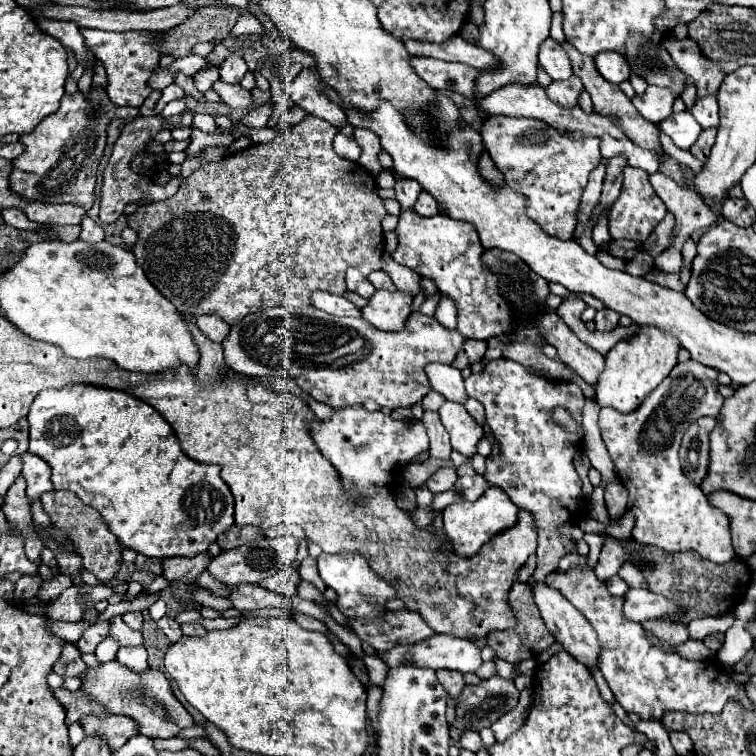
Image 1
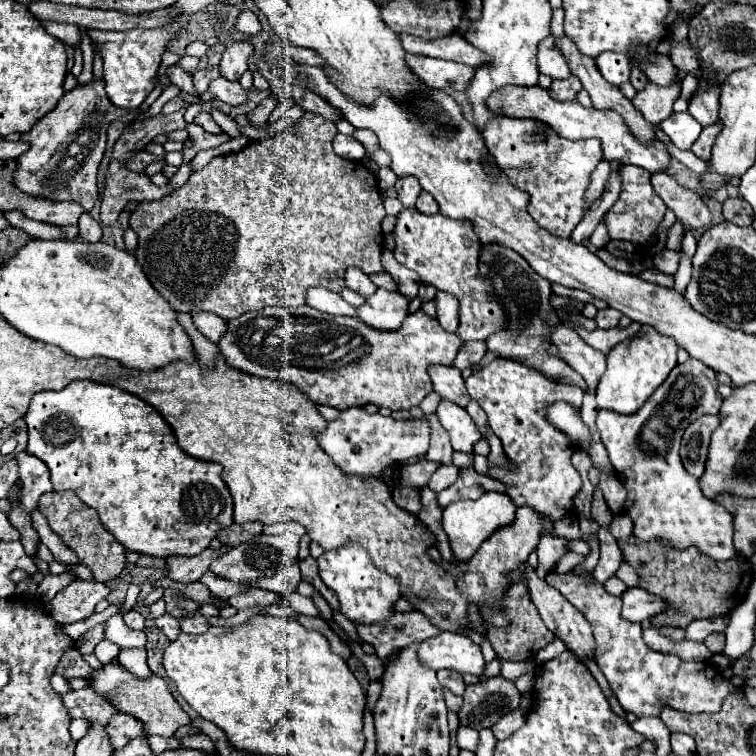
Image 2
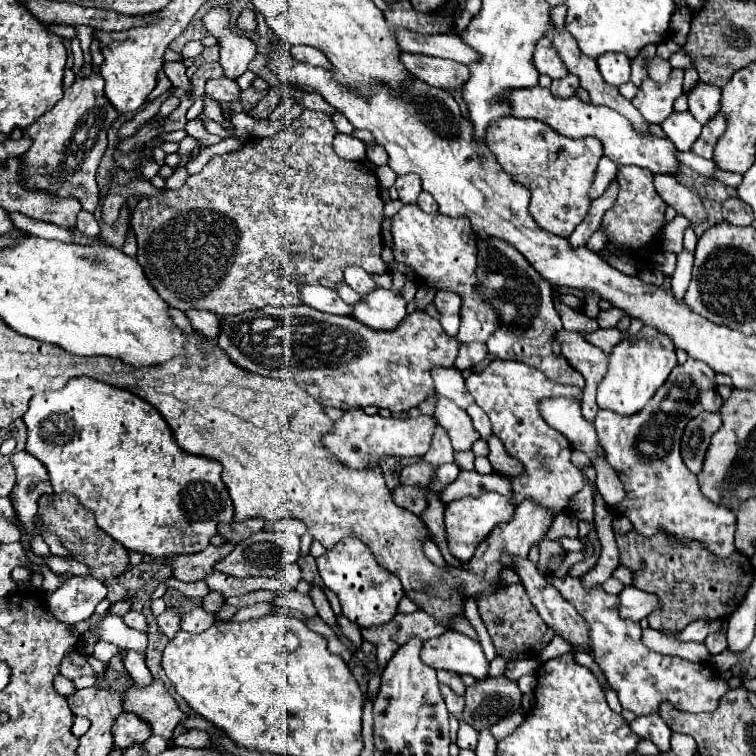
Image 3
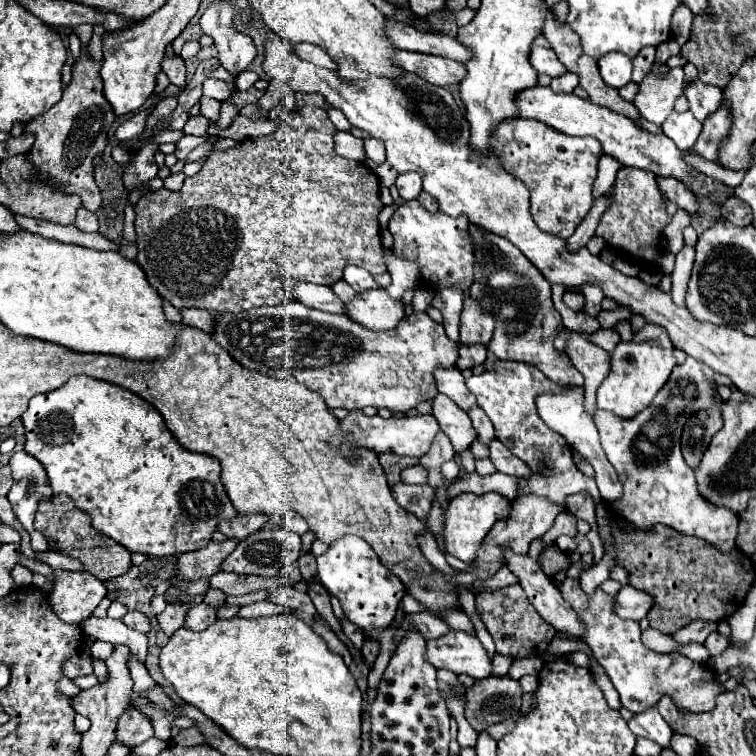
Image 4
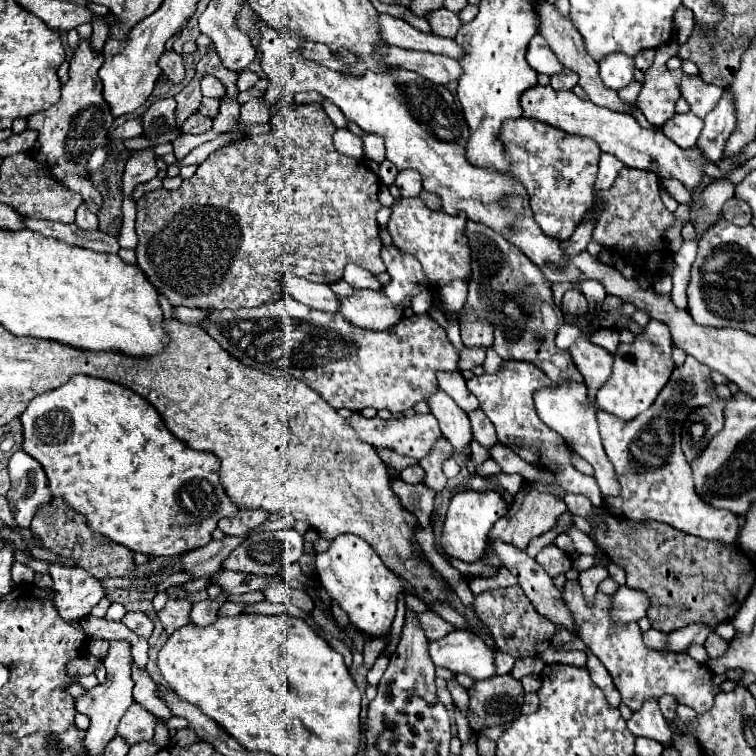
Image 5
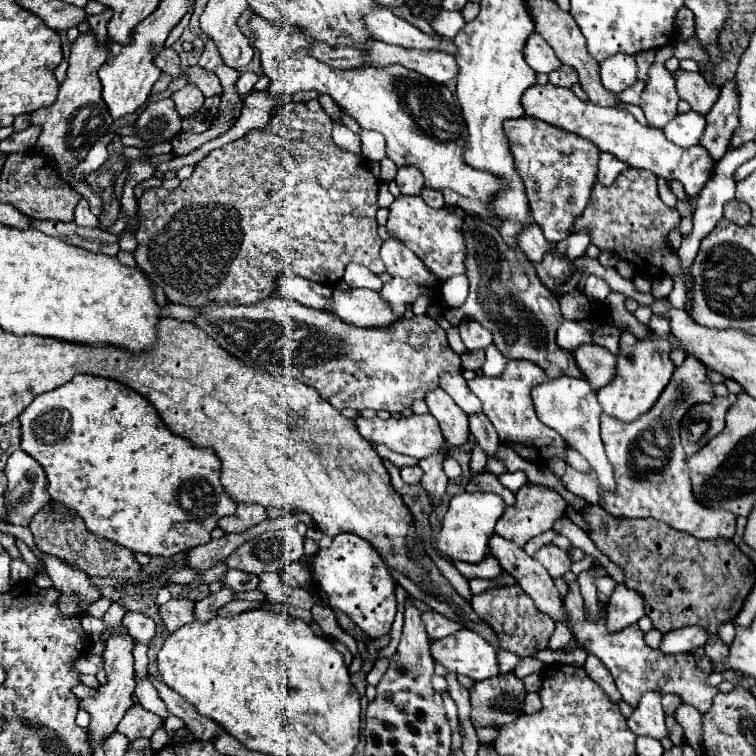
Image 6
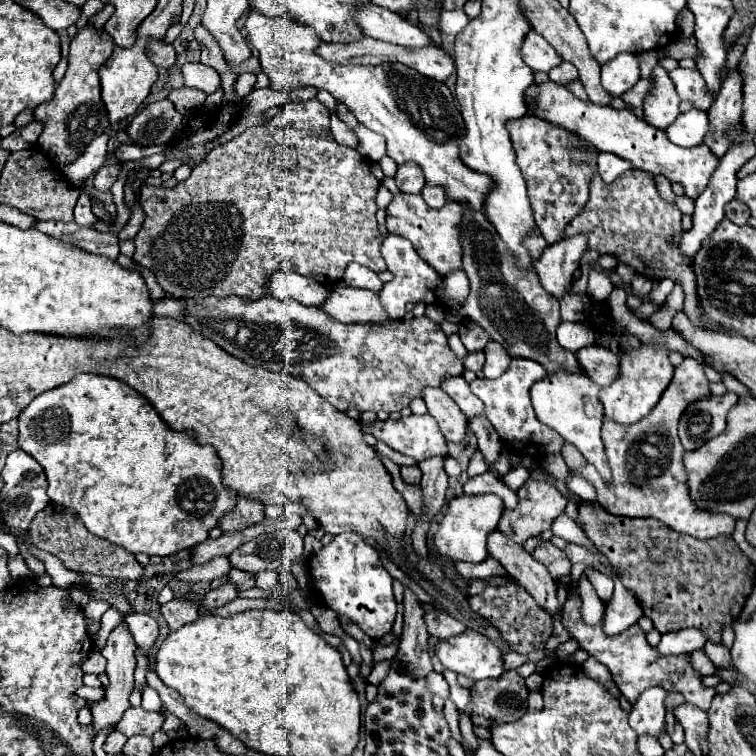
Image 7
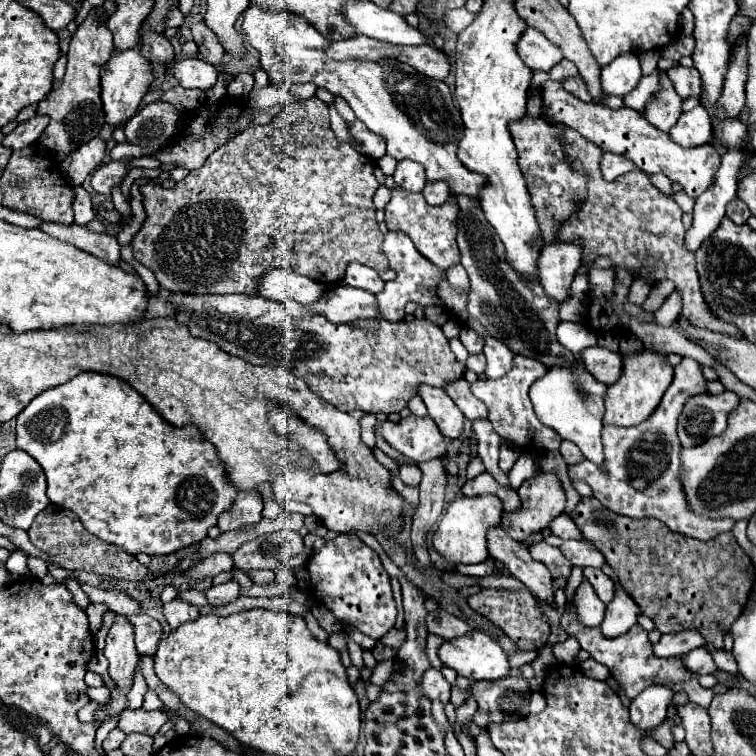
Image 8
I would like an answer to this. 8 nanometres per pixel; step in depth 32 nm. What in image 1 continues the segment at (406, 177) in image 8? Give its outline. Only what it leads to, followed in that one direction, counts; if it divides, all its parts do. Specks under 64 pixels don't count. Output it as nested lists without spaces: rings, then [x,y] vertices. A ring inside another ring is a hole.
[[[406,178],[406,180],[396,182],[394,190],[396,190],[396,200],[400,202],[400,208],[402,208],[402,212],[404,212],[404,210],[410,210],[410,208],[414,206],[418,194],[422,192],[422,186],[420,186],[416,180]]]

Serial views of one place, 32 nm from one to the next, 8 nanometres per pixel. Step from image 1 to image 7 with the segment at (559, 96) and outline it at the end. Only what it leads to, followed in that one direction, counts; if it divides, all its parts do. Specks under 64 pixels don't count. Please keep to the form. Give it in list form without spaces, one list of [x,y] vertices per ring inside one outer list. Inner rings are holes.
[[[562,62],[562,66],[558,66],[558,68],[554,68],[550,72],[550,80],[552,82],[560,82],[562,86],[574,82],[576,78],[578,78],[578,70],[574,66],[570,66],[568,62]]]

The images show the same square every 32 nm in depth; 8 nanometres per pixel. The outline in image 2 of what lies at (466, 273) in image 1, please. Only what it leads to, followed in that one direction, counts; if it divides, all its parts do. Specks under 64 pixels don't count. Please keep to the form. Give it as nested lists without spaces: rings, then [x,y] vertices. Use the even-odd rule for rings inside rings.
[[[404,208],[398,214],[394,228],[396,250],[394,258],[406,268],[414,270],[424,282],[434,284],[442,292],[450,292],[460,302],[460,326],[458,336],[468,340],[486,340],[490,334],[496,334],[504,326],[504,310],[488,298],[488,282],[480,278],[478,256],[480,240],[474,232],[474,226],[466,220],[452,220],[448,216],[424,216],[416,208]]]

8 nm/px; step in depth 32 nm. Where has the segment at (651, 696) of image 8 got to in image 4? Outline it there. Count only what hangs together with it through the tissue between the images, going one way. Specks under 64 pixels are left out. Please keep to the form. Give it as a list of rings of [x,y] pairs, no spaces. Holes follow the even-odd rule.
[[[650,708],[642,714],[636,714],[630,722],[628,722],[630,730],[636,734],[636,736],[642,736],[642,738],[648,738],[648,740],[654,740],[658,746],[662,748],[668,748],[670,746],[670,738],[672,738],[672,728],[666,724],[666,720],[660,716],[658,708]]]

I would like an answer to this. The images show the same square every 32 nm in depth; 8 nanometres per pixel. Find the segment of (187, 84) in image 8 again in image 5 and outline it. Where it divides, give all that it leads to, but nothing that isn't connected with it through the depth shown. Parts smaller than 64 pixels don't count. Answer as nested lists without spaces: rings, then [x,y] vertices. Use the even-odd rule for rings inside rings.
[[[204,76],[202,78],[202,94],[210,96],[210,98],[224,98],[226,96],[226,88],[218,78]]]

